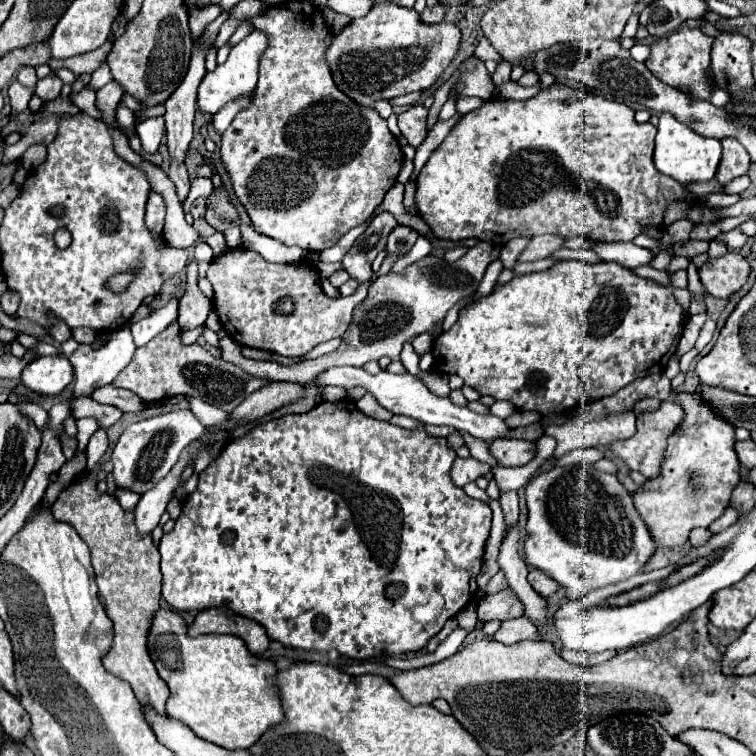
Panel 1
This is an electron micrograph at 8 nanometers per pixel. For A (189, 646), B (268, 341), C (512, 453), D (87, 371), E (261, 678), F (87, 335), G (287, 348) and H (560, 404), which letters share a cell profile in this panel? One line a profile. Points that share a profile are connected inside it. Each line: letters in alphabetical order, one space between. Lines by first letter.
A E
B G
C
D
F
H

